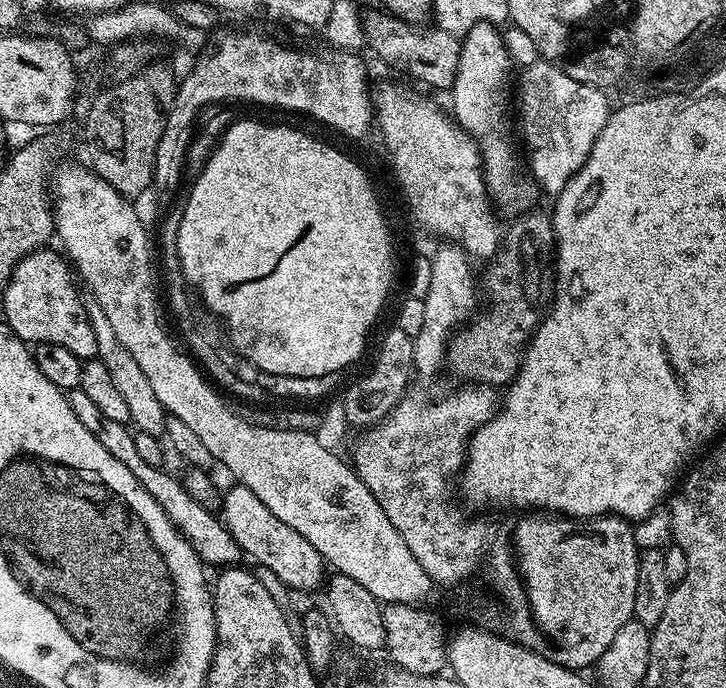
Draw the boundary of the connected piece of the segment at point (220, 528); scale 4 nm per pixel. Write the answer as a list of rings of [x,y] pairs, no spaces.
[[[80,387],[67,389],[66,395],[74,414],[78,416],[78,422],[82,422],[82,426],[86,426],[86,430],[90,430],[90,434],[94,434],[94,438],[98,438],[98,442],[102,442],[102,446],[106,446],[109,454],[114,454],[114,458],[118,458],[118,462],[122,462],[122,466],[126,466],[126,470],[130,470],[130,474],[134,474],[134,478],[138,478],[138,482],[144,487],[146,494],[150,494],[150,498],[154,498],[154,502],[158,502],[158,506],[162,506],[166,518],[170,518],[170,522],[175,526],[177,532],[181,532],[186,538],[186,542],[190,542],[190,546],[200,555],[200,559],[205,565],[236,566],[243,561],[243,552],[234,542],[233,536],[228,532],[223,521],[215,513],[206,510],[206,506],[194,502],[194,498],[186,490],[183,479],[179,475],[171,476],[167,467],[150,466],[141,458],[138,449],[134,446],[136,437],[133,429],[128,424],[106,418],[106,414],[102,414],[102,410],[98,410],[98,406],[87,397]]]

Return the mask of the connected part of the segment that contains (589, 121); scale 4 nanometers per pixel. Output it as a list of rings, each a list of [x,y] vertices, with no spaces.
[[[539,63],[530,65],[518,76],[520,128],[528,147],[527,171],[531,179],[538,188],[540,183],[542,191],[558,194],[590,158],[610,115],[609,93],[586,82],[574,82],[570,74],[550,63]]]

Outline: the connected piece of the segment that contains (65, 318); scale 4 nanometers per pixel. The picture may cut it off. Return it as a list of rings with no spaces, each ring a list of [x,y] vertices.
[[[45,246],[30,253],[12,271],[10,282],[2,293],[3,323],[11,328],[21,342],[32,346],[66,346],[66,350],[70,350],[70,354],[77,356],[80,361],[91,360],[96,356],[98,341],[94,338],[88,309],[85,301],[80,301],[80,292],[76,289],[77,281],[69,261],[59,251],[51,252],[50,249],[51,247]]]

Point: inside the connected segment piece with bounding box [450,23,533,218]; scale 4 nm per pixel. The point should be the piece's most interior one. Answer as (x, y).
(480, 93)

